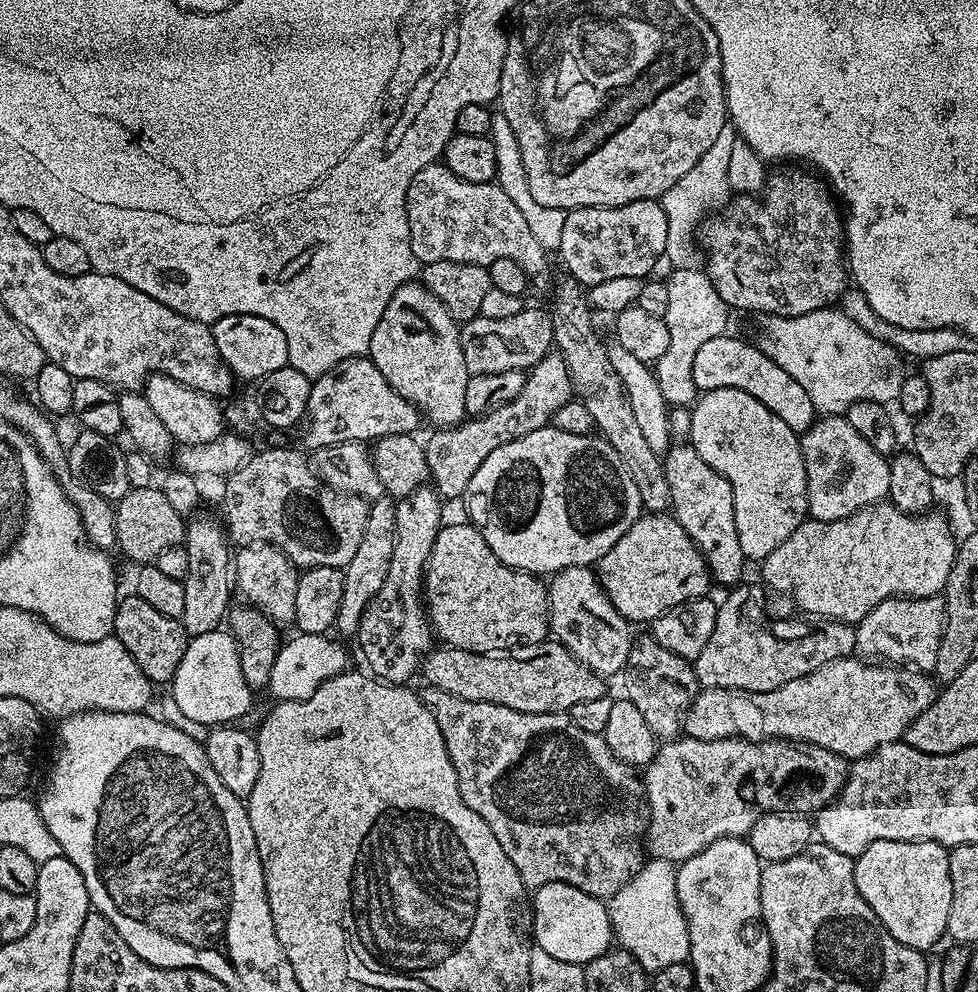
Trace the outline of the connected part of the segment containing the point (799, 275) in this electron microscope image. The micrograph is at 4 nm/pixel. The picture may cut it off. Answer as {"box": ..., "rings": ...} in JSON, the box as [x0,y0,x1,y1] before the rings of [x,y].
{"box":[698,171,850,316],"rings":[[[811,171],[808,172],[784,172],[781,176],[776,177],[773,175],[767,181],[759,198],[753,198],[748,194],[737,195],[736,201],[733,199],[727,205],[727,208],[729,207],[728,213],[721,220],[712,218],[703,225],[702,231],[704,230],[704,233],[701,236],[699,233],[698,240],[701,245],[704,243],[704,248],[708,251],[706,273],[710,282],[713,283],[714,290],[718,290],[718,298],[722,298],[722,302],[726,302],[729,309],[741,308],[744,312],[764,312],[763,314],[768,316],[801,316],[802,314],[810,314],[819,308],[835,305],[843,297],[846,285],[850,280],[849,273],[846,271],[846,224],[842,219],[841,209],[834,199],[833,189],[819,175],[813,174]]]}

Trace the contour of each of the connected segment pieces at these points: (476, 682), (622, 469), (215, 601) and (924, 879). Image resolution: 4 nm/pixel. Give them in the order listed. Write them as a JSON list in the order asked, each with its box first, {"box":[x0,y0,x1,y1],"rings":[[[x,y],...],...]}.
[{"box":[422,638,606,714],"rings":[[[555,638],[543,640],[531,649],[530,654],[525,656],[528,656],[525,660],[519,660],[519,655],[516,654],[485,654],[461,648],[436,646],[424,658],[422,676],[428,679],[427,683],[431,687],[446,690],[446,694],[466,698],[470,702],[494,702],[498,706],[510,706],[510,710],[530,714],[567,713],[574,706],[578,706],[578,702],[590,702],[590,698],[602,698],[606,694],[605,677],[591,672],[582,661],[574,658],[574,654],[570,654],[570,650],[566,650],[566,646],[562,646]]]},{"box":[462,426,642,574],"rings":[[[553,426],[539,428],[534,430],[534,434],[526,434],[526,438],[518,438],[514,442],[506,442],[506,446],[498,446],[498,450],[494,450],[494,454],[490,454],[490,458],[486,458],[486,462],[482,462],[482,466],[478,466],[478,470],[474,470],[474,478],[470,478],[470,486],[464,492],[462,503],[468,507],[467,519],[476,525],[482,538],[486,538],[486,546],[490,546],[490,550],[494,550],[494,554],[503,564],[523,572],[537,574],[545,574],[544,572],[555,574],[570,566],[595,565],[612,549],[614,542],[618,542],[618,538],[622,538],[622,534],[626,534],[626,530],[630,530],[630,526],[634,526],[634,522],[642,515],[638,488],[635,486],[629,470],[622,464],[617,450],[614,450],[614,446],[600,434],[579,436],[578,434],[568,434]]]},{"box":[179,515,234,637],"rings":[[[193,515],[187,521],[182,545],[186,550],[190,570],[186,570],[186,578],[183,580],[186,603],[179,621],[188,631],[189,637],[217,631],[223,625],[220,624],[223,620],[225,623],[234,597],[234,584],[230,579],[230,552],[228,556],[230,544],[226,539],[225,525],[217,517],[216,521],[212,516],[200,515]]]},{"box":[854,840,950,953],"rings":[[[911,840],[910,842],[870,842],[860,856],[855,857],[854,882],[858,886],[858,894],[866,900],[870,910],[878,914],[878,922],[890,930],[890,934],[898,942],[910,946],[914,950],[927,953],[940,939],[945,939],[950,918],[950,858],[949,849],[938,842]]]}]

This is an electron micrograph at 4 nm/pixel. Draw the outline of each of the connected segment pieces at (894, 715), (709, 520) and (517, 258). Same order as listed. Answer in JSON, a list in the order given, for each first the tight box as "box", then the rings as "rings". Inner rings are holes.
[{"box":[682,658,937,762],"rings":[[[845,658],[822,665],[809,676],[794,678],[769,692],[743,692],[729,688],[706,688],[697,691],[688,705],[682,728],[699,740],[717,740],[739,736],[741,740],[794,740],[822,746],[851,762],[869,756],[879,744],[894,744],[903,737],[905,728],[936,701],[937,685],[931,675],[908,666],[885,666],[860,658]]]},{"box":[662,443,746,585],"rings":[[[673,443],[662,456],[672,500],[671,515],[676,517],[682,530],[686,530],[686,534],[690,534],[698,546],[713,581],[717,585],[739,585],[746,561],[742,546],[738,546],[738,530],[734,526],[734,490],[730,490],[730,482],[726,482],[726,478],[722,478],[714,466],[706,466],[706,462],[702,462],[698,450],[694,450],[691,443],[683,443]]]},{"box":[406,162,546,274],"rings":[[[443,162],[427,164],[425,168],[418,170],[418,174],[414,174],[414,182],[410,182],[410,190],[406,190],[406,214],[410,222],[410,246],[414,250],[414,258],[418,258],[421,265],[449,260],[450,262],[466,262],[467,264],[482,264],[487,266],[499,260],[512,260],[518,266],[522,266],[524,272],[535,274],[544,264],[546,250],[540,245],[538,238],[534,238],[530,226],[526,223],[526,218],[522,218],[522,210],[518,210],[518,206],[514,206],[510,194],[506,194],[506,190],[502,190],[499,184],[495,182],[491,184],[466,182],[462,178],[458,178],[458,174],[451,172]]]}]

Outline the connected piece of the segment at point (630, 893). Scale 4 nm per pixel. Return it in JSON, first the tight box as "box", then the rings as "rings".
{"box":[607,859,690,974],"rings":[[[645,859],[633,876],[607,901],[608,917],[612,923],[615,943],[626,949],[649,974],[654,974],[665,966],[674,966],[674,962],[688,960],[690,930],[686,926],[686,918],[682,914],[682,906],[678,902],[676,869],[677,865],[671,860]]]}

